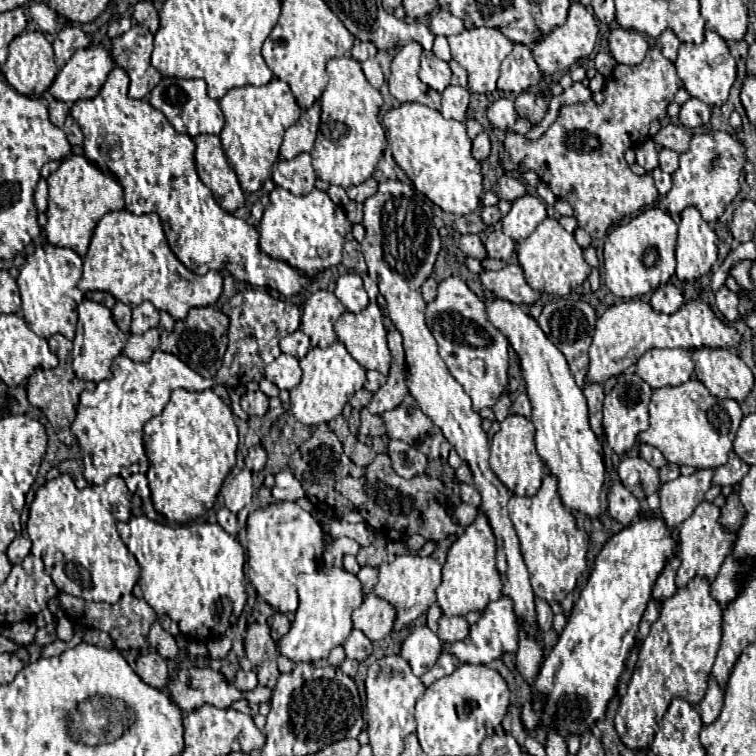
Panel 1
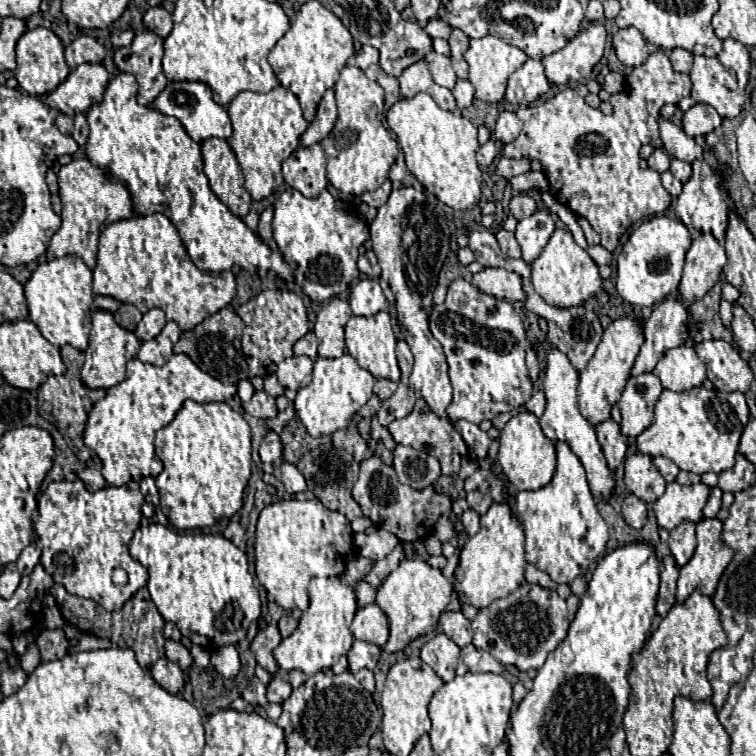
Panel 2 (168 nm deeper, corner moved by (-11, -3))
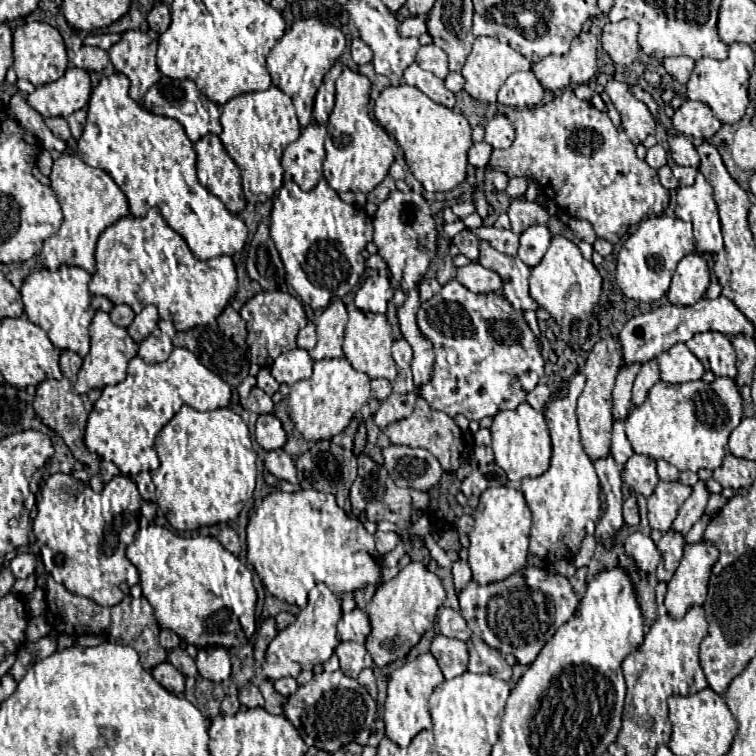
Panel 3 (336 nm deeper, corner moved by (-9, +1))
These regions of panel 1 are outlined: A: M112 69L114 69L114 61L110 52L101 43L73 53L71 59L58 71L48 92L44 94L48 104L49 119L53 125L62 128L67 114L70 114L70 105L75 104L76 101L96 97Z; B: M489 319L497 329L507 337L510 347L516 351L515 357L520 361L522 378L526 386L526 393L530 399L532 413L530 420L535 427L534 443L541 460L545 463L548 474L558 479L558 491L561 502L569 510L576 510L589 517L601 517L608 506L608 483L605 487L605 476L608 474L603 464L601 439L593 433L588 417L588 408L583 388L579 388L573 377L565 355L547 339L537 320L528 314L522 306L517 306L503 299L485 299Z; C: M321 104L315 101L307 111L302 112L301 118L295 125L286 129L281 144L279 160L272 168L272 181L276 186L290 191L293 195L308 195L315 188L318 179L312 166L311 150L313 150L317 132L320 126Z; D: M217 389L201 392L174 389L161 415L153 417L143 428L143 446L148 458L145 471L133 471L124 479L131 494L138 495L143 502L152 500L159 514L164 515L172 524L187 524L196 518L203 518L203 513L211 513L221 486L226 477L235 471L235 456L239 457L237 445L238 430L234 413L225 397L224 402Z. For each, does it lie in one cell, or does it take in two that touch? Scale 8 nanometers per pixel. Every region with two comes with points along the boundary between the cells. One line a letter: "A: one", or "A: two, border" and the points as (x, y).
A: two, border (47, 93), (58, 99), (69, 105)
B: one
C: two, border (309, 152), (299, 152), (292, 158), (279, 159)
D: two, border (144, 471), (148, 485), (151, 499)

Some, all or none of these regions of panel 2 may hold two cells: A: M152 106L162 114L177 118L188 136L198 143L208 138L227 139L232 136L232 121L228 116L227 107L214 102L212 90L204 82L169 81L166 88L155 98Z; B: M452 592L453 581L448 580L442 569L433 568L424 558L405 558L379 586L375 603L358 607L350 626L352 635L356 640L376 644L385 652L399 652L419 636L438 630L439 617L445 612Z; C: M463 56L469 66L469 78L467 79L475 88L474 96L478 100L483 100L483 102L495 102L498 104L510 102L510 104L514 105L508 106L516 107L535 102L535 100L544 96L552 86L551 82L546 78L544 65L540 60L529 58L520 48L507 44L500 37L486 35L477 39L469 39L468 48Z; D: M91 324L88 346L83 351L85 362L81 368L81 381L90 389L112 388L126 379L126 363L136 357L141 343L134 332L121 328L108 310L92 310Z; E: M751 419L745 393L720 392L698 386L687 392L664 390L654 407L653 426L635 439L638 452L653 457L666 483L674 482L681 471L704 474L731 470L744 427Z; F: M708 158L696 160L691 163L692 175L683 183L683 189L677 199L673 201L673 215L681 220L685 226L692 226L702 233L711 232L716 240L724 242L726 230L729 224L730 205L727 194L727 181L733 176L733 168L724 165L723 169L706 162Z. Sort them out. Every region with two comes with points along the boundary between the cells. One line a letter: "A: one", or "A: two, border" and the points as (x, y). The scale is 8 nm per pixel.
A: one
B: two, border (374, 603), (383, 611), (388, 622), (389, 635), (383, 648)
C: two, border (529, 59), (526, 59), (507, 78), (503, 95), (504, 101)
D: one
E: two, border (653, 457), (655, 455), (667, 457), (680, 471)
F: one

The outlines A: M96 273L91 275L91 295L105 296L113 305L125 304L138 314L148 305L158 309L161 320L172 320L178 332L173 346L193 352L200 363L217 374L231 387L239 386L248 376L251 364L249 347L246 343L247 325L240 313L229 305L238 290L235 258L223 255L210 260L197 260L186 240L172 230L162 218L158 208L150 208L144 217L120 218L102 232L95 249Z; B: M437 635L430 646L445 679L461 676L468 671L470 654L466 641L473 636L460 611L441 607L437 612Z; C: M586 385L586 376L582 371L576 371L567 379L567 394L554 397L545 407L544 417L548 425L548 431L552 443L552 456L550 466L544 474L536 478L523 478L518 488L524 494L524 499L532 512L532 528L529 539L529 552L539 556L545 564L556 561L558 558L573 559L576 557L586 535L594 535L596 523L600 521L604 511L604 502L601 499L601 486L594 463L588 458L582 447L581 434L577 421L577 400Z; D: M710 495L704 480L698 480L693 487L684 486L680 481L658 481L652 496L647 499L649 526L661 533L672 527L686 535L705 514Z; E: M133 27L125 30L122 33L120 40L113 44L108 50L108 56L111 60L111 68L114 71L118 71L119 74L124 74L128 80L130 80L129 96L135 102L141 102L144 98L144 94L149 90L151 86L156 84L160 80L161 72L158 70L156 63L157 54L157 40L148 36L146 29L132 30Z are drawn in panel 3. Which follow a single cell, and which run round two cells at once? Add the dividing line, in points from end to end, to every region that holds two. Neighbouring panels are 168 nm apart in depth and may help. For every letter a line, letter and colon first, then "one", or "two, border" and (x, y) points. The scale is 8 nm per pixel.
A: two, border (228, 304), (211, 324), (196, 325), (187, 330), (178, 331)
B: two, border (438, 633), (452, 637), (465, 641)
C: one
D: two, border (692, 487), (677, 511), (671, 523), (672, 526)
E: one

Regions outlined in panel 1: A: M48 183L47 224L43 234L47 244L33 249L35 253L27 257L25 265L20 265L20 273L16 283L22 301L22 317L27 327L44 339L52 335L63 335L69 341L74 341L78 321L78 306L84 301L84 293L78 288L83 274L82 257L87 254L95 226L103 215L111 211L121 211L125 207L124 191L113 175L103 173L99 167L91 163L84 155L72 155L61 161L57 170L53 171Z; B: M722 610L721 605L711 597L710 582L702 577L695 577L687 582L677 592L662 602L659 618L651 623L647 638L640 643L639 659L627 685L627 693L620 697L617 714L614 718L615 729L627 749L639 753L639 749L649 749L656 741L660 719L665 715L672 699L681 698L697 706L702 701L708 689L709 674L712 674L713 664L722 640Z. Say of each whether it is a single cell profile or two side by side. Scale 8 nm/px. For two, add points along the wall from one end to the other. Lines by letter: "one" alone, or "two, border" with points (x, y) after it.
A: two, border (47, 243), (71, 248), (81, 258)
B: one

